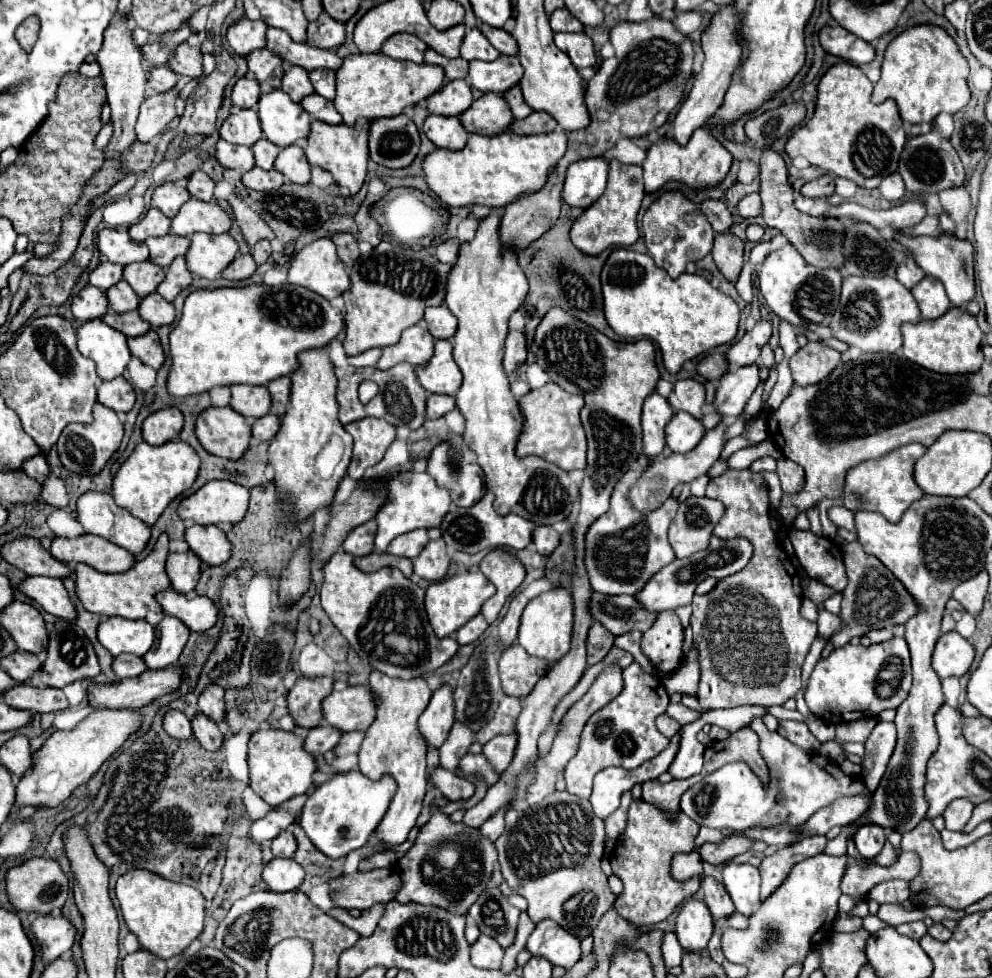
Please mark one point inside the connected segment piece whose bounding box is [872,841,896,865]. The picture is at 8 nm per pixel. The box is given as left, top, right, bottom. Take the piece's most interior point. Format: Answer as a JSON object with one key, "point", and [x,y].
{"point":[887,854]}

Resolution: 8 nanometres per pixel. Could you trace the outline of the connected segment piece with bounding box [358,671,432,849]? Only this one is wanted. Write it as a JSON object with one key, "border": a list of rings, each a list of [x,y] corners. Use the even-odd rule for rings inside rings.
{"border":[[[372,671],[370,673],[370,689],[380,699],[376,721],[366,731],[366,737],[360,745],[360,773],[372,781],[390,775],[396,781],[396,793],[390,801],[390,807],[376,831],[376,843],[388,845],[388,849],[404,843],[408,839],[410,829],[416,825],[416,819],[422,811],[422,801],[428,791],[426,785],[426,743],[420,739],[418,733],[418,717],[426,709],[432,691],[428,683],[420,677],[404,681],[392,679],[384,673]]]}

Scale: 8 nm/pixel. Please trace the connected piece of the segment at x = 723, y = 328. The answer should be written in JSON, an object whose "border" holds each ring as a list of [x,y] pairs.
{"border":[[[630,249],[610,253],[602,269],[602,295],[604,313],[614,333],[626,339],[646,337],[654,341],[670,373],[678,373],[686,361],[730,343],[738,333],[740,309],[734,299],[714,289],[702,275],[682,273],[670,279],[666,271],[654,265],[650,255]]]}

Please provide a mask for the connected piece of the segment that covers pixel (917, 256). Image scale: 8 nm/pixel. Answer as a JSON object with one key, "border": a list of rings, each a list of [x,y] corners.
{"border":[[[896,233],[894,237],[898,239],[900,245],[910,249],[914,261],[926,271],[926,275],[932,275],[944,283],[946,293],[954,307],[962,307],[974,299],[974,293],[976,293],[974,291],[974,247],[968,241],[952,235],[942,235],[940,239],[934,239],[934,237],[910,237],[904,233]]]}

